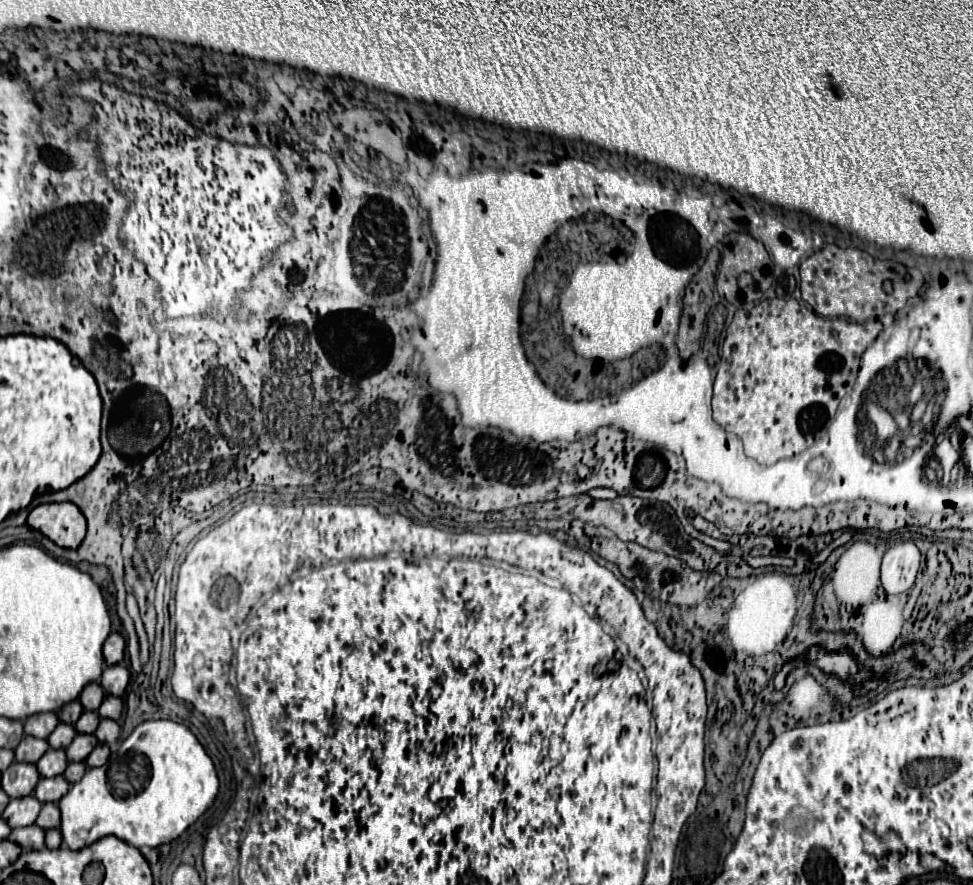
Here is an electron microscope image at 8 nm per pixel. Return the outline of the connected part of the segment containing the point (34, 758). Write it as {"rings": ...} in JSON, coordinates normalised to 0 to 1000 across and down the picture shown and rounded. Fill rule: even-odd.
{"rings":[[[26,832],[20,843],[15,845],[15,859],[17,861],[40,861],[40,856],[50,847],[48,836],[42,834],[34,834],[34,832]]]}

